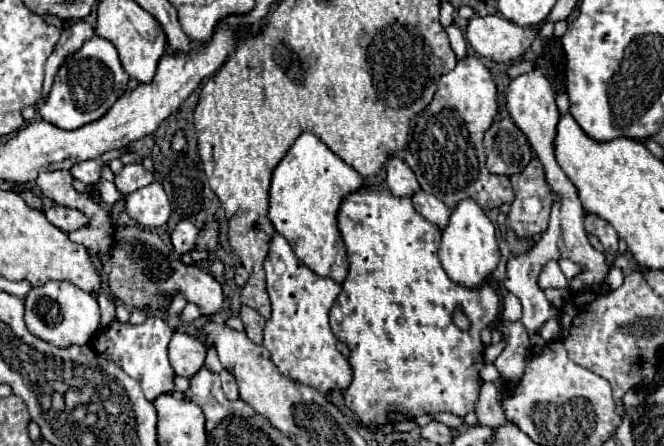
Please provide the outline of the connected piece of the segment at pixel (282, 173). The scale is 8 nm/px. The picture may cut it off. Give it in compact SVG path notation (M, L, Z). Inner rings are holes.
M303 132L287 156L277 164L269 190L269 220L275 230L291 244L297 258L315 274L343 284L349 262L337 226L337 212L343 198L361 190L365 178L335 156L317 136Z

